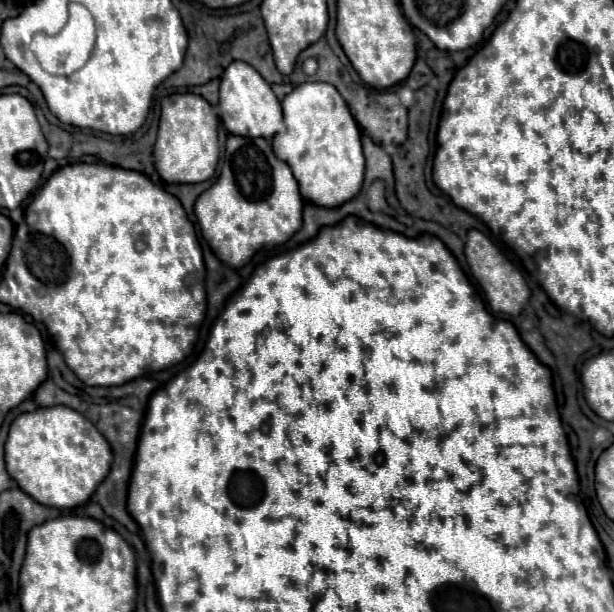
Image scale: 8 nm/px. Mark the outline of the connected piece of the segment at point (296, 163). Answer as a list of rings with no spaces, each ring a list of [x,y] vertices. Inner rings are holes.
[[[304,82],[286,94],[282,110],[286,130],[274,136],[272,148],[292,168],[302,198],[316,206],[334,208],[356,196],[364,180],[360,130],[338,90],[326,82]]]

